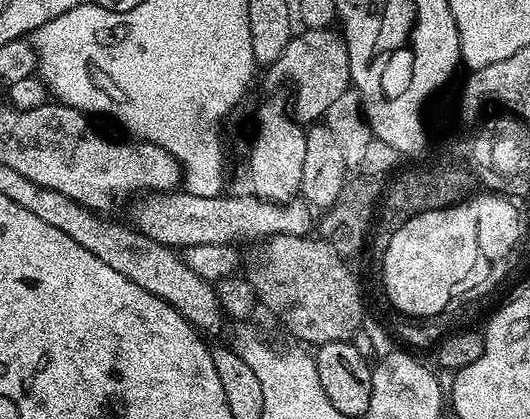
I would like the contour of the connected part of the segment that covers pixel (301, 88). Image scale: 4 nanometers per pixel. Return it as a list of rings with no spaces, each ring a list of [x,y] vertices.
[[[309,28],[292,35],[284,53],[269,68],[275,80],[284,80],[295,91],[293,116],[300,125],[311,126],[326,117],[329,106],[352,87],[347,42],[331,28]]]

